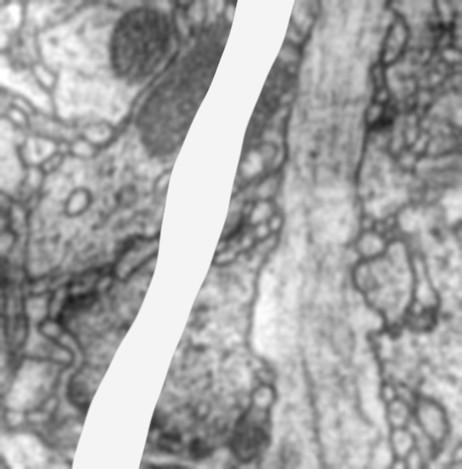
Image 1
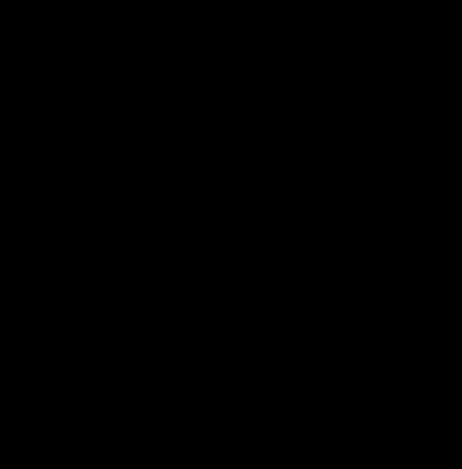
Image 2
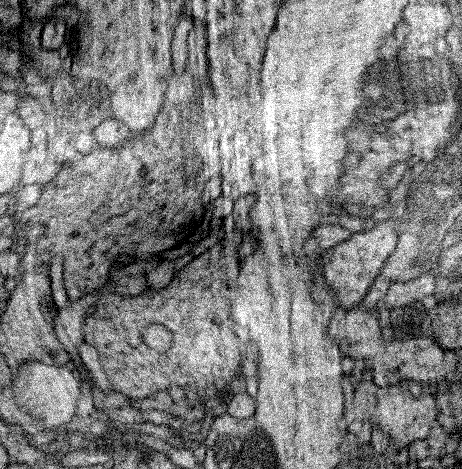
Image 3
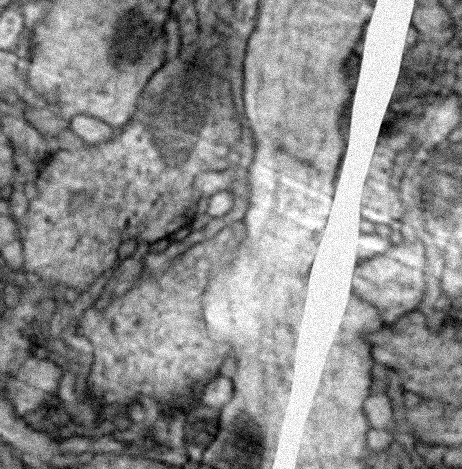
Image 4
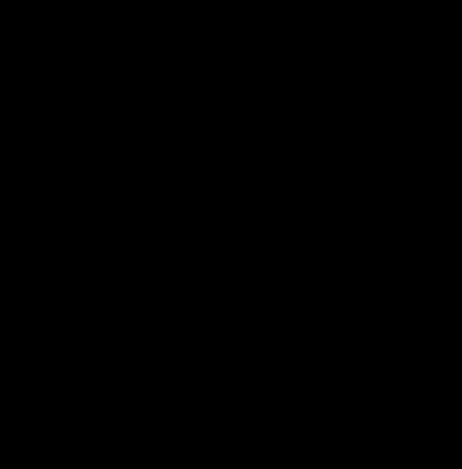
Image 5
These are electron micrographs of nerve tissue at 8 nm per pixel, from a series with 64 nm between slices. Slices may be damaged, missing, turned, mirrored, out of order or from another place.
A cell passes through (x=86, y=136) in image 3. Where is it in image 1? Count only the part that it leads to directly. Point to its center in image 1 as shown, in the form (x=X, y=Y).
(x=82, y=149)

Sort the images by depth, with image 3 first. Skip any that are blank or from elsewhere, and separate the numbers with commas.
3, 4, 1

